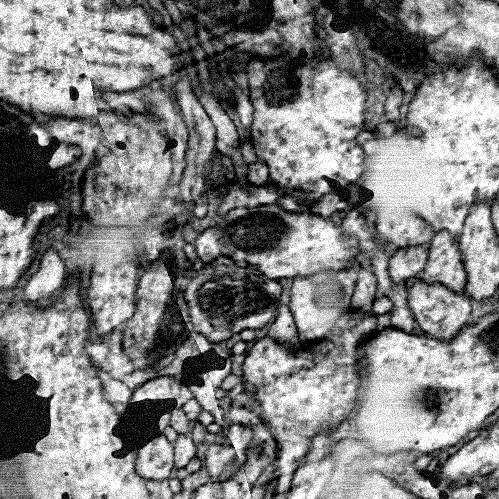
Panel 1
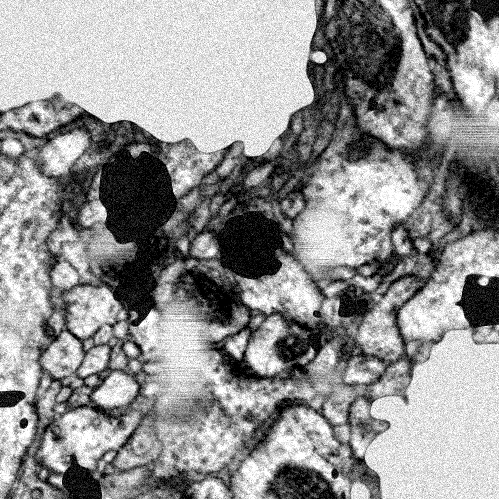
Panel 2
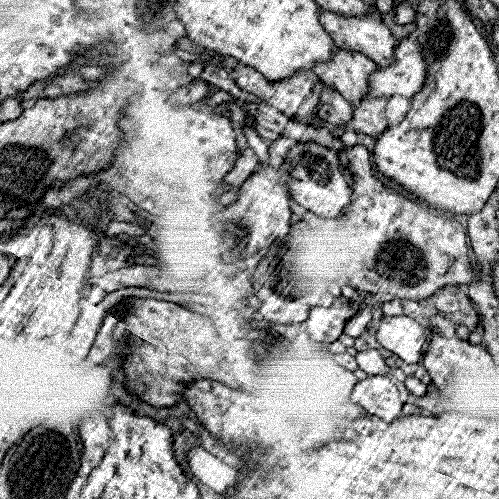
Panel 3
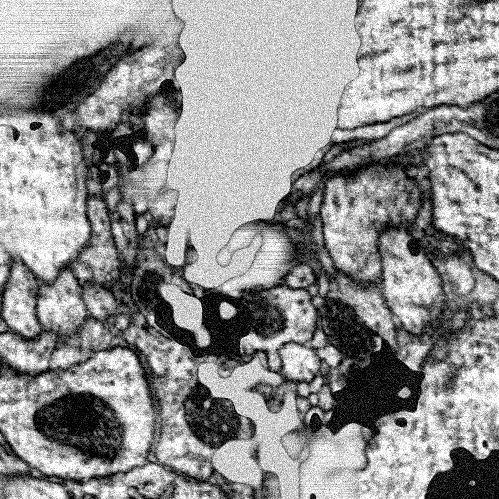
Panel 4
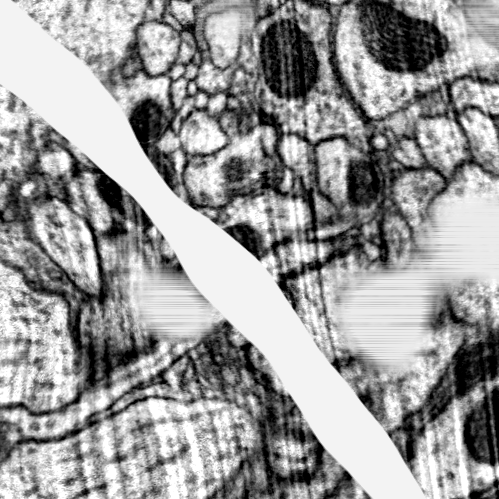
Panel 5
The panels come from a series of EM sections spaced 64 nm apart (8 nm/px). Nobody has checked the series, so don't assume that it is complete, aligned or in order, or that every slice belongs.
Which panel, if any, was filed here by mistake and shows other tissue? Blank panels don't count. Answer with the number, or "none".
none

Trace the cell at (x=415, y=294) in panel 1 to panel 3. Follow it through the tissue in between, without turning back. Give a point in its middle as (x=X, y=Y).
(x=407, y=77)

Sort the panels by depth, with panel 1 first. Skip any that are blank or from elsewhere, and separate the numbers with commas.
1, 2, 3, 4, 5

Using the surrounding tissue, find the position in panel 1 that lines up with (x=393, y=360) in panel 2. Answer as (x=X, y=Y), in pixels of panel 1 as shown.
(x=424, y=245)

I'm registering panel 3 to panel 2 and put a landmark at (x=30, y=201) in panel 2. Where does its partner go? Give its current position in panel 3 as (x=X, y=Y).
(x=262, y=488)

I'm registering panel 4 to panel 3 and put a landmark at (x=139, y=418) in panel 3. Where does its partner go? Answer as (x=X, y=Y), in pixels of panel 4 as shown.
(x=438, y=190)

